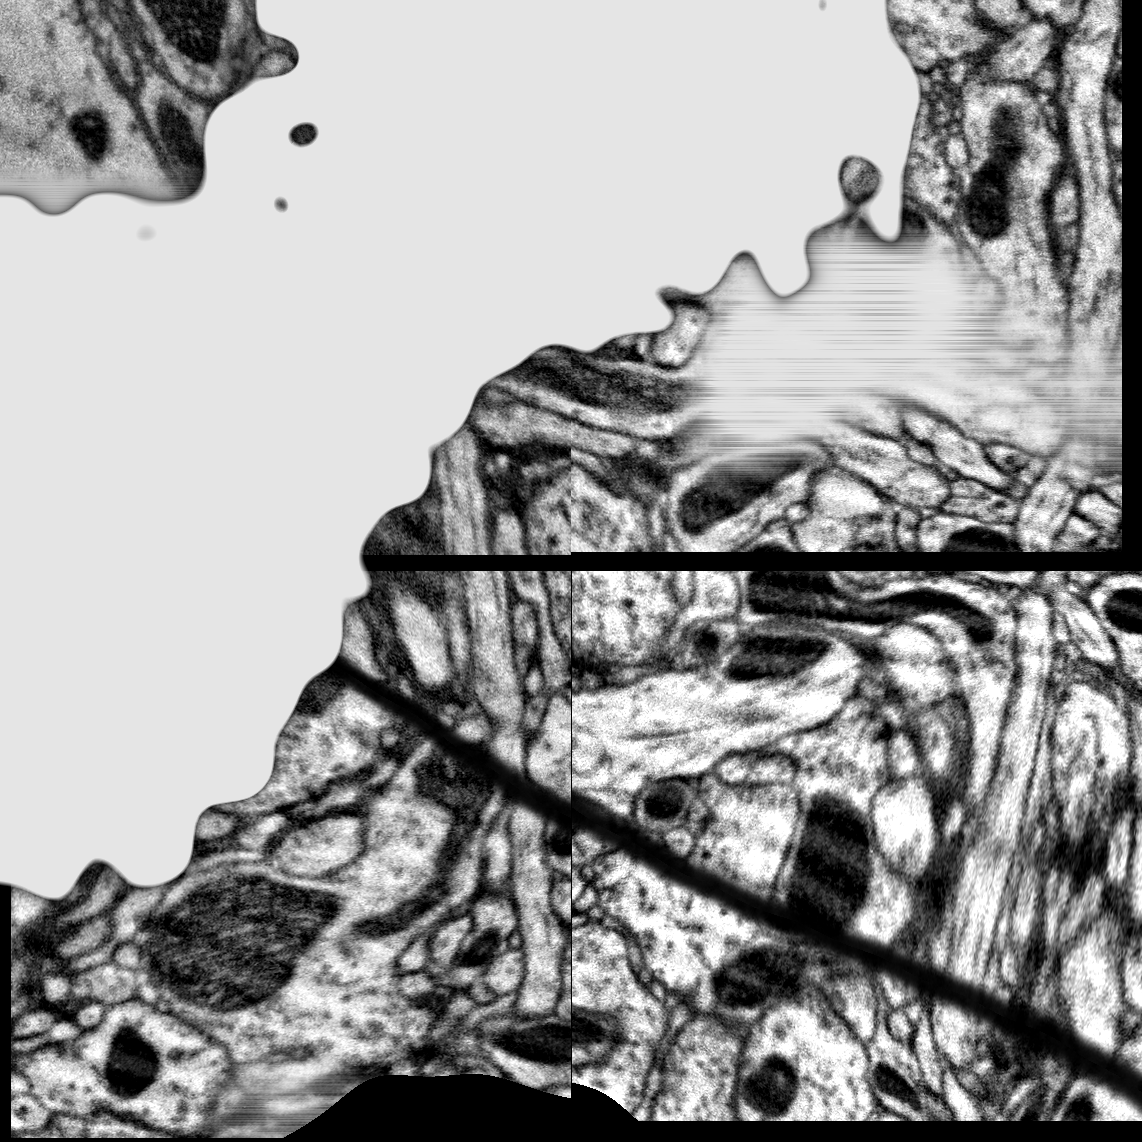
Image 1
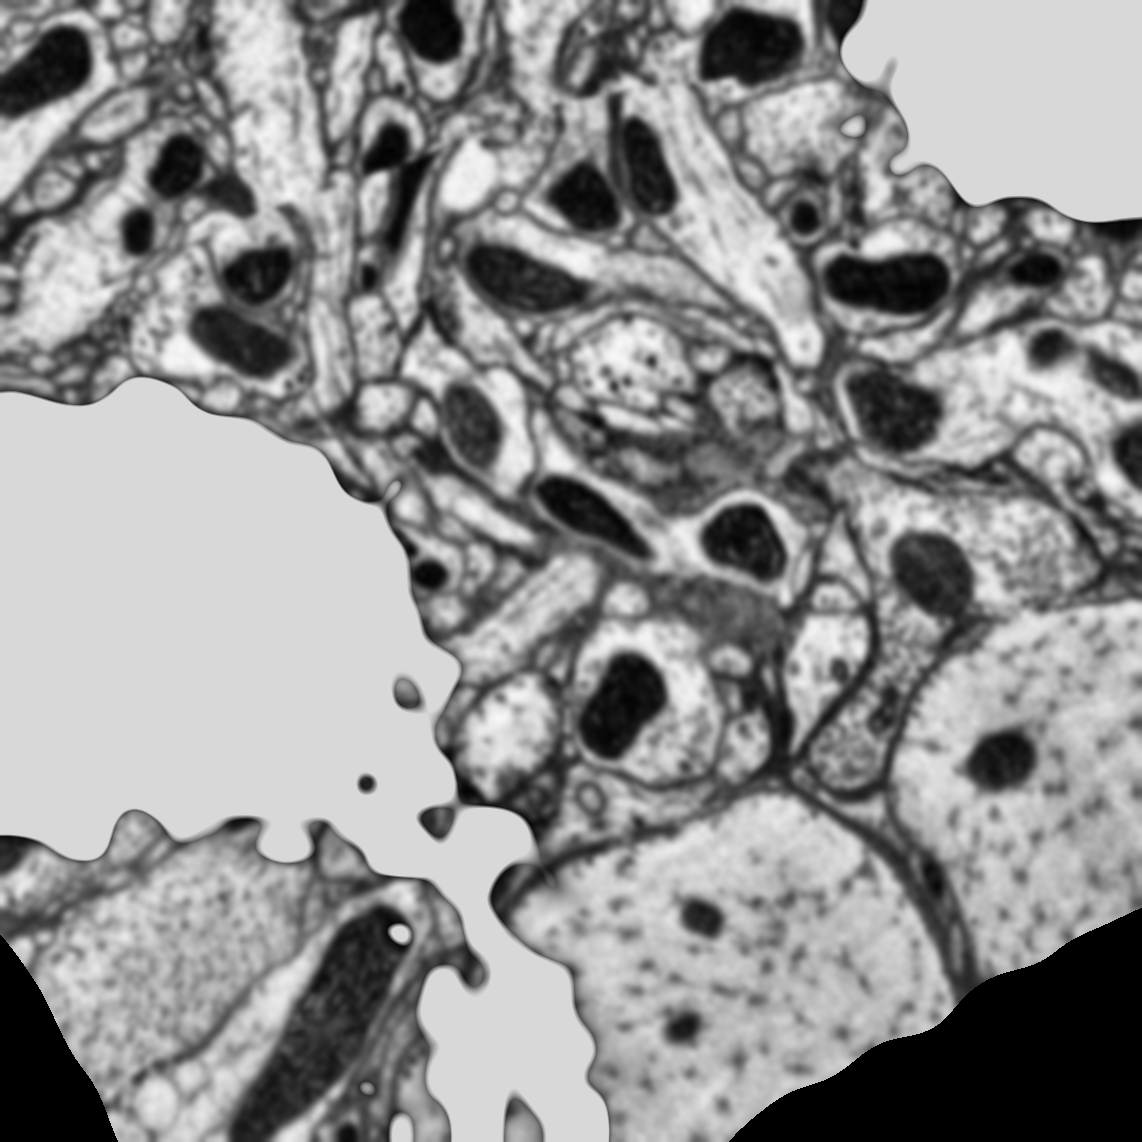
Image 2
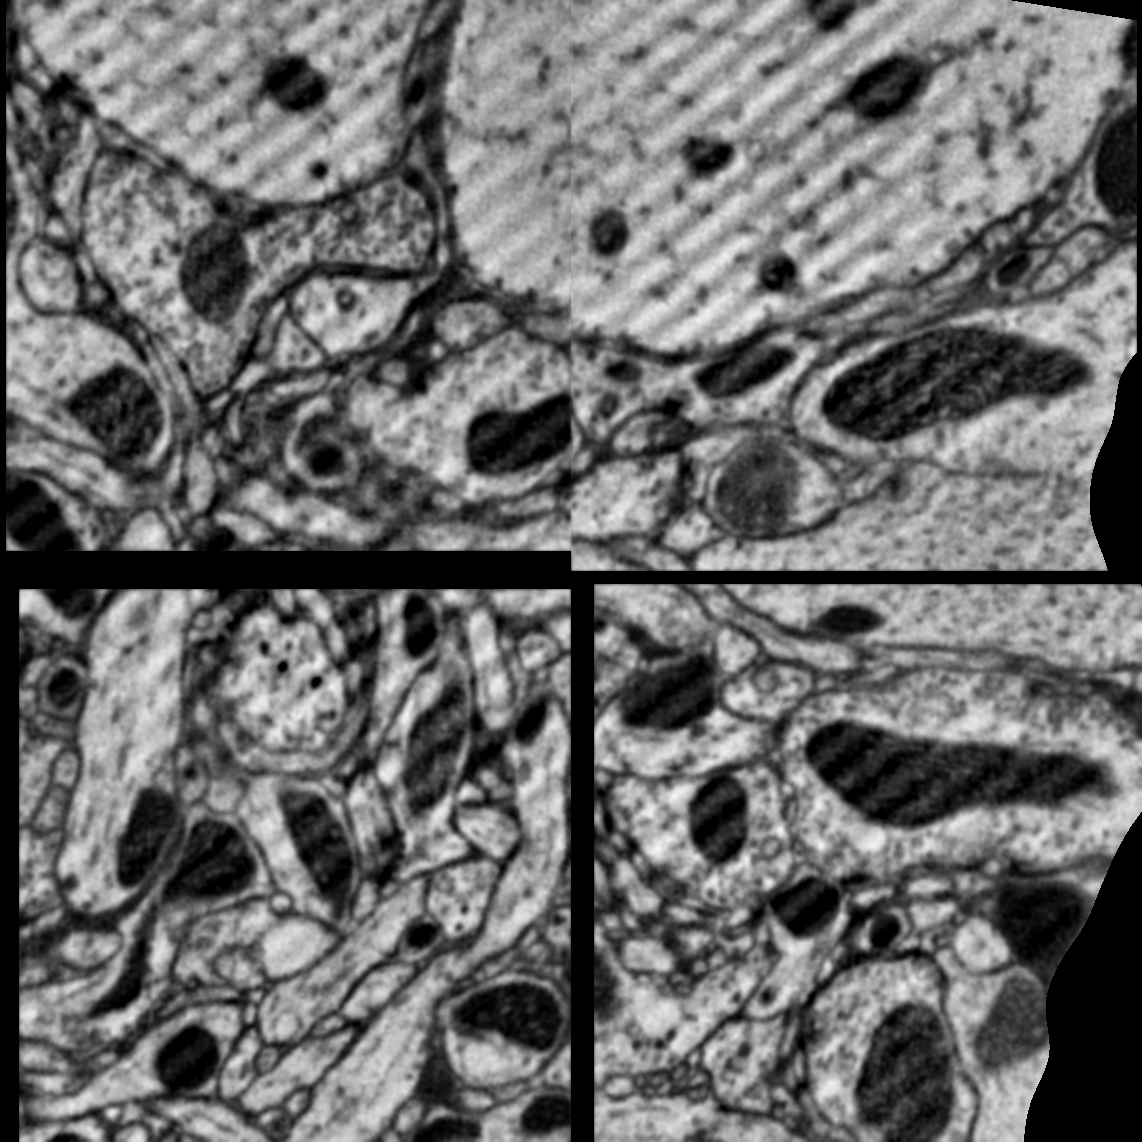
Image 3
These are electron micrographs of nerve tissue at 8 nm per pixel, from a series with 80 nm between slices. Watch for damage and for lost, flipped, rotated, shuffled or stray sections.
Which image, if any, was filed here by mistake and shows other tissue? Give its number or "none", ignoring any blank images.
none

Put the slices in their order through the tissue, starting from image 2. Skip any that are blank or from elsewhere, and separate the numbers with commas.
2, 3, 1

